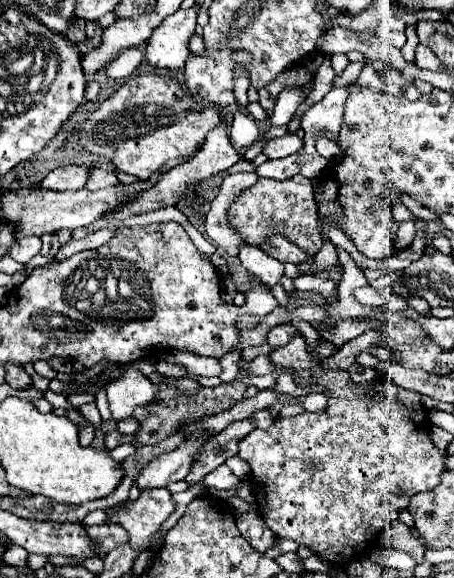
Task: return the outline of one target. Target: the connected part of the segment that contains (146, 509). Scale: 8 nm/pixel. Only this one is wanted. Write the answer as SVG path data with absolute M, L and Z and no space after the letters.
M152 489L152 493L140 493L136 501L128 501L122 507L104 509L110 523L118 523L130 533L130 543L138 551L150 547L150 537L172 511L174 501L168 489Z

